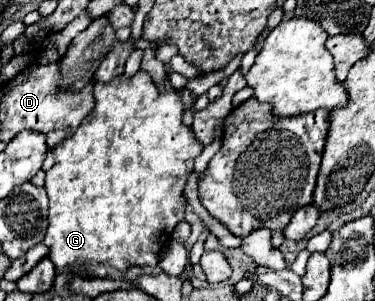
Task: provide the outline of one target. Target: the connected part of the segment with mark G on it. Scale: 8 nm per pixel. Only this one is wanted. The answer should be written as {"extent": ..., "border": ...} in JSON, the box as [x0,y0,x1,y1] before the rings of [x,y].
{"extent":[43,72,203,280],"border":[[[137,72],[131,78],[117,78],[109,84],[95,84],[95,108],[89,114],[89,118],[85,118],[81,122],[81,126],[75,130],[73,136],[69,136],[65,140],[65,144],[53,148],[55,154],[55,164],[51,170],[47,170],[47,178],[45,178],[45,190],[49,196],[49,226],[43,238],[43,244],[49,246],[49,258],[53,260],[57,272],[73,272],[73,274],[87,274],[93,278],[111,278],[111,280],[123,280],[125,272],[129,272],[129,264],[137,264],[137,268],[153,268],[159,264],[159,256],[161,250],[165,248],[165,244],[171,240],[171,232],[173,228],[183,220],[185,214],[185,198],[183,198],[183,186],[187,182],[187,172],[193,170],[193,162],[195,158],[201,154],[203,146],[201,142],[193,136],[193,130],[183,126],[181,122],[183,116],[183,104],[179,102],[179,94],[169,88],[165,92],[159,92],[159,88],[153,84],[151,76],[145,72]]]}

